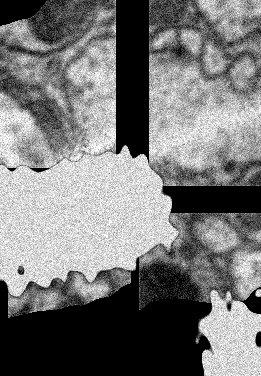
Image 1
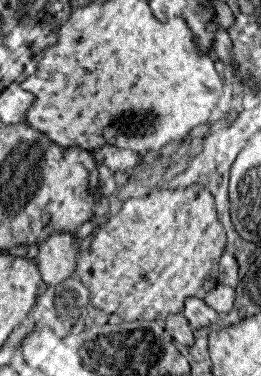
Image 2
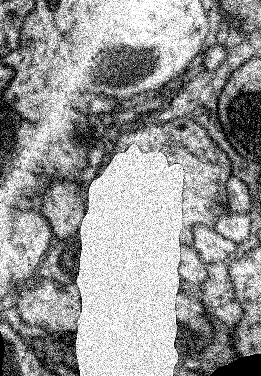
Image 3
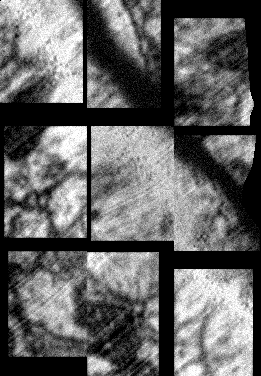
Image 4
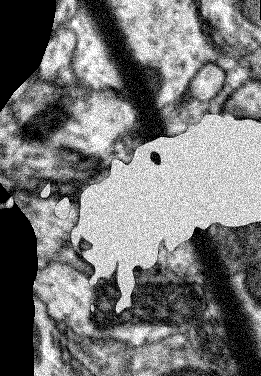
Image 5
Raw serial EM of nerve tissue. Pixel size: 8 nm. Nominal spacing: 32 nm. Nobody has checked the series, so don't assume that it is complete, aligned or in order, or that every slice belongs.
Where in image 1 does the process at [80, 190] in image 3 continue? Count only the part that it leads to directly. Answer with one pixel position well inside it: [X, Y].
[215, 234]

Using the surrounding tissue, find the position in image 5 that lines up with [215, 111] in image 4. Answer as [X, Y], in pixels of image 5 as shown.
[245, 65]

